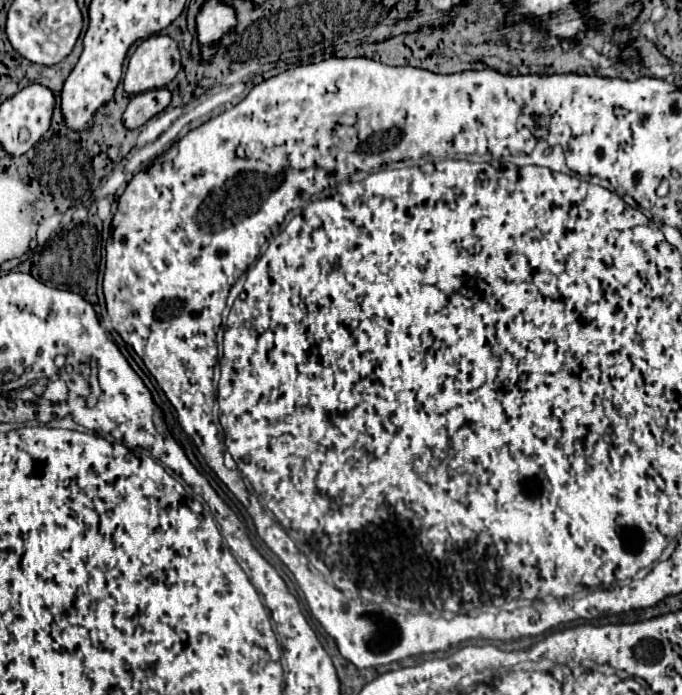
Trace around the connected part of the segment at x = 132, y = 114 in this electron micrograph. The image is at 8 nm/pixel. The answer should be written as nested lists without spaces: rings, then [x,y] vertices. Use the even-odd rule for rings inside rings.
[[[152,89],[138,93],[130,99],[126,111],[124,111],[124,127],[126,129],[138,129],[154,115],[162,113],[172,101],[172,93],[168,89]]]

